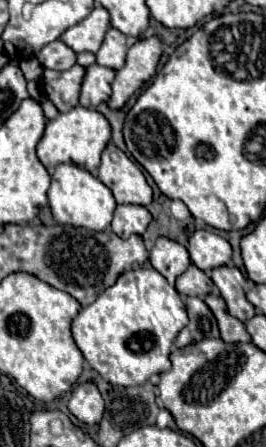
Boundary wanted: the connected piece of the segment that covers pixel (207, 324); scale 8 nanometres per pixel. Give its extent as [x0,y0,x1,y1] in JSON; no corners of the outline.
[175,298,219,348]

